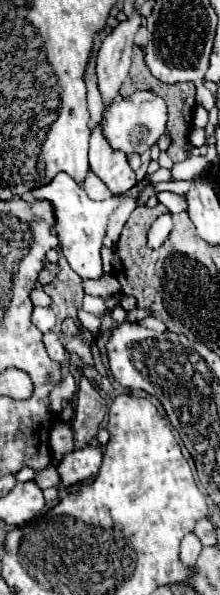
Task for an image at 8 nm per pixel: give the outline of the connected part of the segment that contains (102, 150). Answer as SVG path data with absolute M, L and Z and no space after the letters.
M102 121L90 135L90 167L112 195L124 195L138 183L138 177L128 165L124 151L114 151L110 143L106 143L106 137L102 135Z

